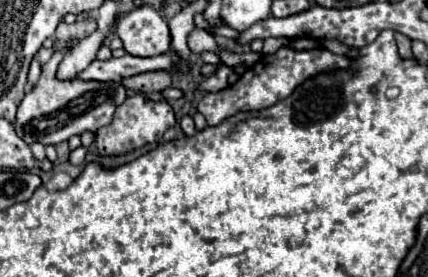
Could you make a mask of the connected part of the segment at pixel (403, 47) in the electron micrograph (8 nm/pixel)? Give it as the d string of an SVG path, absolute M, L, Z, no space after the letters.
M396 34L396 42L398 42L398 52L400 52L400 58L406 58L406 60L412 60L412 50L410 50L410 38L408 36L402 36L402 34Z

